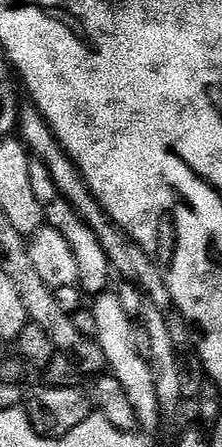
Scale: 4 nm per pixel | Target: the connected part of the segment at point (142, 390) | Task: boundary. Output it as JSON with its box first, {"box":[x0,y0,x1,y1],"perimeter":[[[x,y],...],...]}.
{"box":[91,292,163,430],"perimeter":[[[102,292],[92,299],[91,309],[95,316],[96,342],[99,348],[103,348],[105,365],[108,373],[123,384],[123,389],[127,391],[127,397],[131,400],[131,405],[135,407],[135,416],[142,427],[153,430],[161,422],[161,410],[163,404],[157,395],[155,388],[155,378],[149,367],[149,359],[139,356],[139,351],[135,349],[132,339],[135,336],[133,331],[135,319],[127,316],[127,311],[123,309],[123,304],[119,304],[119,296],[115,292]]]}

